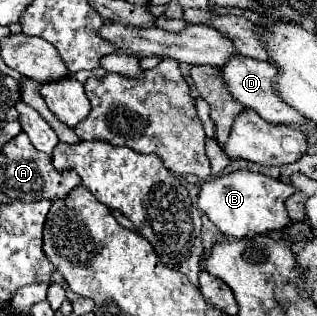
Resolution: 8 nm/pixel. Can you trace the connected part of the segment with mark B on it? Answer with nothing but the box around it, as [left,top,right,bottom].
[197,171,295,239]

